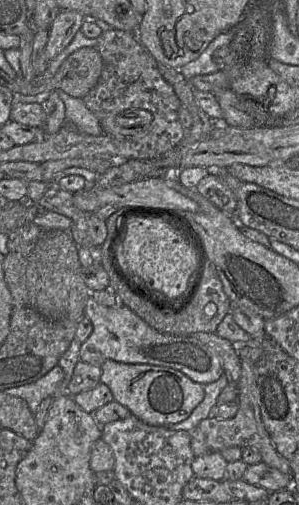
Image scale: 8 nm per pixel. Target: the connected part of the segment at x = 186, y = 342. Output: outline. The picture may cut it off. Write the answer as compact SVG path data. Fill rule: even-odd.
M91 296L86 302L84 316L92 323L92 333L81 344L79 358L81 361L101 366L107 360L129 364L150 364L156 366L169 367L178 370L188 376L193 381L206 385L218 380L224 373L220 360L216 353L208 346L194 337L174 336L162 333L151 327L141 317L139 317L129 307L109 307L96 302Z

